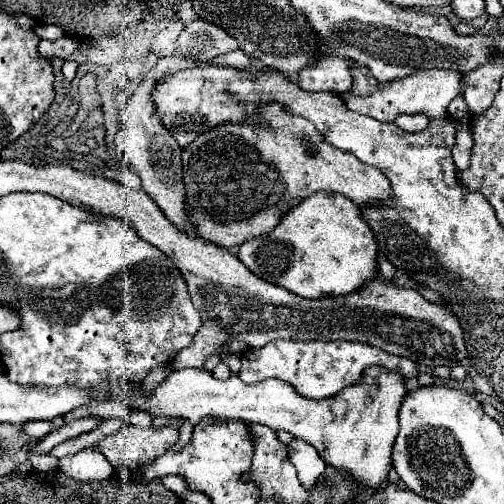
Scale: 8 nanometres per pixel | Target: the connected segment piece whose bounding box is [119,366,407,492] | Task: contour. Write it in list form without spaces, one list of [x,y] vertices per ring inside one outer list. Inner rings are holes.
[[[371,366],[367,374],[363,374],[361,384],[347,386],[339,394],[323,400],[305,398],[291,384],[277,378],[245,384],[239,376],[217,380],[203,368],[173,370],[173,374],[165,378],[151,396],[145,396],[141,386],[135,390],[131,390],[125,382],[119,386],[129,398],[131,408],[147,410],[153,416],[177,416],[189,420],[193,426],[207,416],[219,416],[249,424],[265,424],[273,430],[287,430],[295,438],[315,446],[327,466],[349,474],[355,484],[369,488],[371,492],[389,484],[389,470],[393,468],[391,452],[399,432],[397,412],[403,396],[407,394],[399,372],[379,366]]]

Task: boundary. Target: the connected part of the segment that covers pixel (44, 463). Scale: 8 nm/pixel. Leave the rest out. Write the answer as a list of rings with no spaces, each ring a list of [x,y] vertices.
[[[43,454],[43,456],[31,456],[31,464],[37,472],[49,472],[53,468],[57,468],[57,458],[53,458],[51,454]]]

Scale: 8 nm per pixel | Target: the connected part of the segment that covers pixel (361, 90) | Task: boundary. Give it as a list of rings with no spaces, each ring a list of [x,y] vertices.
[[[355,64],[351,68],[351,74],[353,74],[353,88],[351,88],[351,92],[355,96],[369,96],[369,94],[373,94],[379,88],[379,82],[371,76],[369,68],[365,68],[361,64]]]

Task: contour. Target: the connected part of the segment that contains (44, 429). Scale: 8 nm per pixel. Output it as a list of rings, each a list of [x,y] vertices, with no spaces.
[[[30,421],[24,424],[24,431],[36,439],[40,439],[47,435],[51,430],[57,429],[58,426],[49,421]]]

